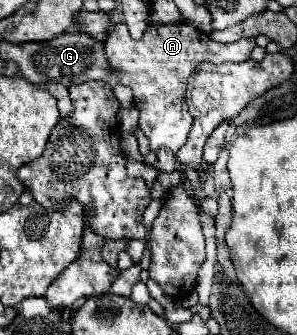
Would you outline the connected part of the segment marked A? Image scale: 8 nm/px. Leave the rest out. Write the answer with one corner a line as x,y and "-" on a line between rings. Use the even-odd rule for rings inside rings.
116,20
112,22
112,30
108,32
104,46
108,62
124,72
122,84
132,88
134,92
134,106
140,110
138,128
150,140
150,150
158,150
164,146
172,152
178,152
182,142
186,142
194,120
186,104
186,86
194,68
204,60
220,64
244,62
256,48
256,40
236,40
230,44
222,44
200,32
194,24
182,22
170,26
154,24
144,32
140,40
134,40
128,32
128,26

